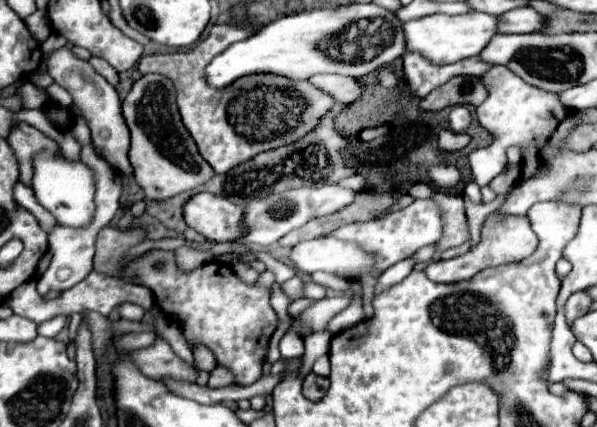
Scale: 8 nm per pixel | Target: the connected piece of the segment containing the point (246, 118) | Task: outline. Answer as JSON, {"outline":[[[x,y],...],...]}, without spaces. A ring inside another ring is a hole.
{"outline":[[[236,22],[214,24],[210,28],[210,34],[200,44],[196,44],[190,52],[172,52],[172,56],[142,56],[138,62],[138,70],[142,74],[148,74],[148,72],[158,74],[160,72],[160,74],[168,74],[168,78],[174,82],[174,86],[178,90],[178,108],[182,114],[182,122],[190,130],[194,142],[198,144],[202,158],[206,162],[210,162],[210,166],[214,166],[214,170],[218,174],[230,172],[234,166],[248,162],[250,158],[254,158],[260,152],[298,142],[308,132],[312,132],[318,126],[320,118],[334,106],[334,98],[330,94],[318,90],[310,80],[296,80],[296,84],[294,84],[290,78],[276,76],[276,74],[248,74],[248,76],[238,78],[234,84],[230,84],[226,88],[210,86],[204,78],[204,68],[210,64],[210,60],[218,52],[224,52],[226,46],[234,44],[236,40],[250,38],[250,34],[254,34],[254,28],[248,24],[236,24]]]}

